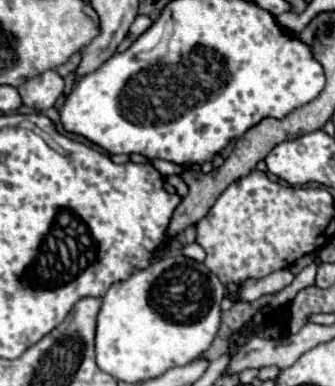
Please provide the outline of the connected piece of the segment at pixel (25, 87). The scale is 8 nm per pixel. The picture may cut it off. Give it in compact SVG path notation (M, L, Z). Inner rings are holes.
M45 71L43 75L37 75L19 87L23 105L37 111L53 107L53 103L61 93L63 93L63 79L57 75L57 71Z

